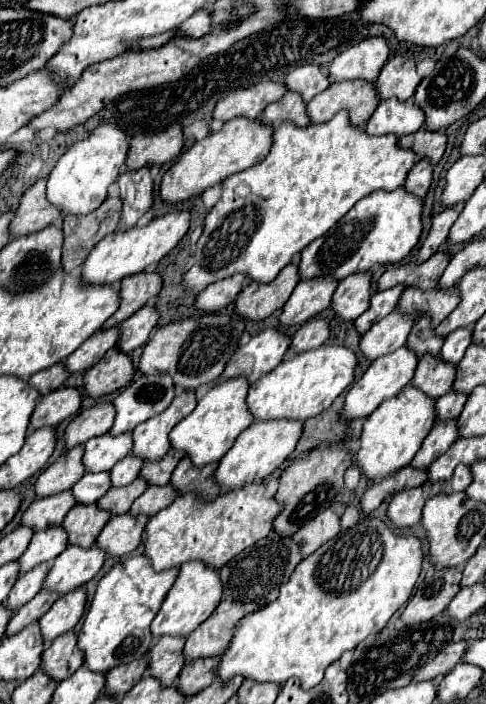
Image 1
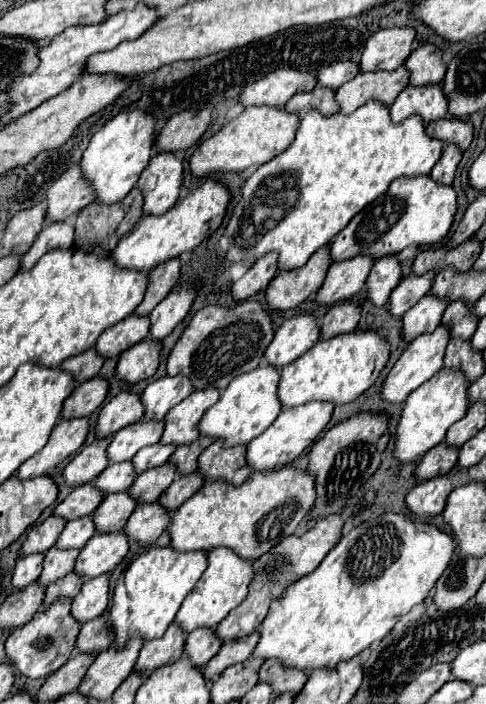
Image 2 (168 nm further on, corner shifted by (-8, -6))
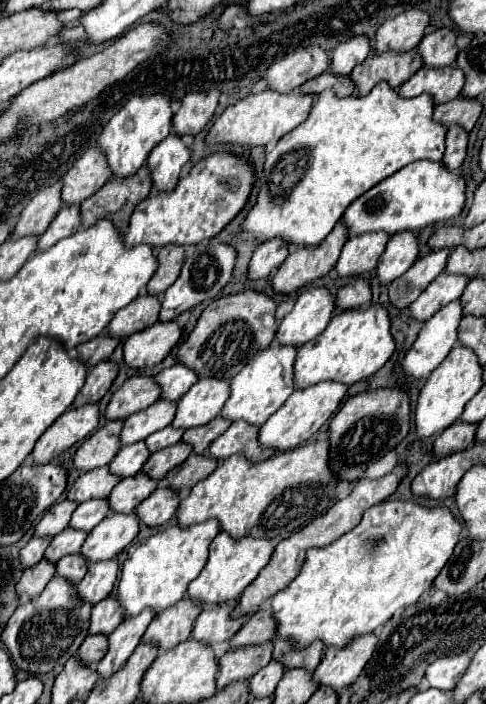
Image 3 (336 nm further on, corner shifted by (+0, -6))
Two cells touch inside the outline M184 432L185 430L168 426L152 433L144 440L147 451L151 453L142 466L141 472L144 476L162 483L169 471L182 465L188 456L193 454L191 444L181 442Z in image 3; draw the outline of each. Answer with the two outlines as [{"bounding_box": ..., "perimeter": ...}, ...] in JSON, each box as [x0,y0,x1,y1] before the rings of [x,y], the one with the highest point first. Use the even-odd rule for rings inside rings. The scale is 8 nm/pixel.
[{"bounding_box":[145,426,185,453],"perimeter":[[[168,426],[166,428],[162,428],[156,433],[152,433],[145,440],[147,451],[149,453],[157,453],[161,449],[166,449],[166,447],[170,447],[171,445],[175,445],[175,443],[181,442],[181,438],[185,430],[178,430],[176,428],[172,428],[172,426]]]},{"bounding_box":[141,443,193,483],"perimeter":[[[175,443],[175,445],[161,449],[157,453],[151,453],[142,466],[141,472],[149,479],[162,483],[166,474],[173,471],[175,467],[182,465],[190,454],[193,454],[191,444]]]}]

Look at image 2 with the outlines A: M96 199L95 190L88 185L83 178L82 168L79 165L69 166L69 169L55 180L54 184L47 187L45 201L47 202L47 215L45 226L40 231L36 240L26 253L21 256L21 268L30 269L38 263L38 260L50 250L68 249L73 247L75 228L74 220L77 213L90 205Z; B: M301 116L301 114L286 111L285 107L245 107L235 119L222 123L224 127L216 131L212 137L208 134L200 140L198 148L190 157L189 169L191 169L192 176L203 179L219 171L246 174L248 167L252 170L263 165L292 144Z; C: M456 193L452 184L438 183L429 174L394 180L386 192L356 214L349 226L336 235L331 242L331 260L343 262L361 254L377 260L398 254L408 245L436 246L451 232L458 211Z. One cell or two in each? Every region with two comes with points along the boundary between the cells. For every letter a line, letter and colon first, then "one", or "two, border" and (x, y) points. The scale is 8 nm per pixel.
A: two, border (73, 221), (61, 220), (45, 225)
B: one
C: one

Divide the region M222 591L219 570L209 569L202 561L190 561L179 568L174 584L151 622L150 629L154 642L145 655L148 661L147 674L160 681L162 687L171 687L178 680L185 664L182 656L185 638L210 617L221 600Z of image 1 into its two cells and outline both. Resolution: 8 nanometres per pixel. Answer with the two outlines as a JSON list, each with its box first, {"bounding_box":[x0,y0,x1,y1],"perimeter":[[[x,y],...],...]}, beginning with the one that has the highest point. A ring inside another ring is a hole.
[{"bounding_box":[151,561,223,639],"perimeter":[[[190,561],[179,568],[174,584],[166,594],[164,602],[151,622],[151,635],[154,639],[160,636],[182,636],[186,638],[194,629],[206,621],[217,608],[222,597],[223,586],[219,570],[209,569],[202,561]]]},{"bounding_box":[145,636,186,687],"perimeter":[[[160,636],[154,639],[145,657],[148,661],[147,674],[160,681],[162,687],[171,687],[178,680],[185,664],[182,648],[186,639],[182,636]]]}]

